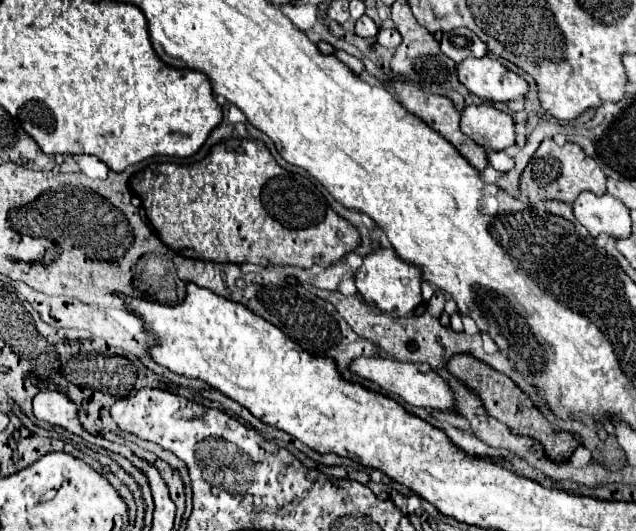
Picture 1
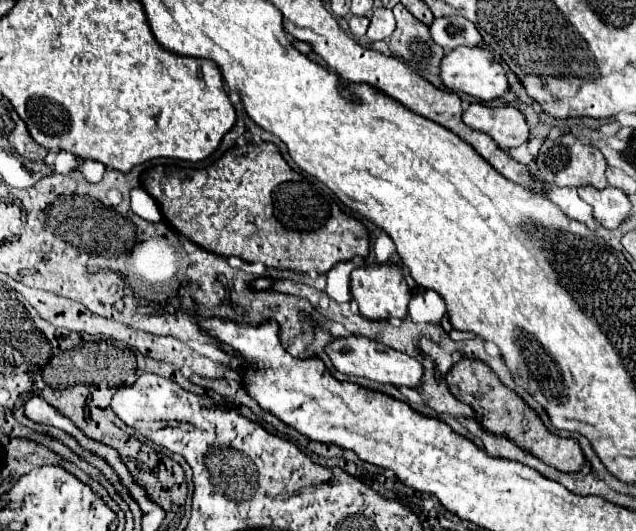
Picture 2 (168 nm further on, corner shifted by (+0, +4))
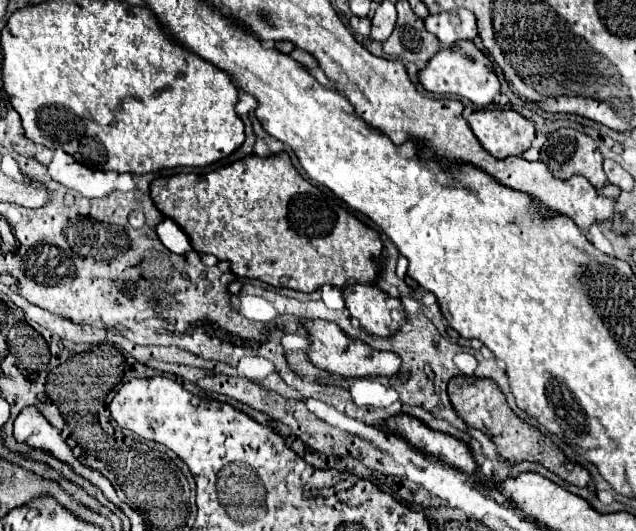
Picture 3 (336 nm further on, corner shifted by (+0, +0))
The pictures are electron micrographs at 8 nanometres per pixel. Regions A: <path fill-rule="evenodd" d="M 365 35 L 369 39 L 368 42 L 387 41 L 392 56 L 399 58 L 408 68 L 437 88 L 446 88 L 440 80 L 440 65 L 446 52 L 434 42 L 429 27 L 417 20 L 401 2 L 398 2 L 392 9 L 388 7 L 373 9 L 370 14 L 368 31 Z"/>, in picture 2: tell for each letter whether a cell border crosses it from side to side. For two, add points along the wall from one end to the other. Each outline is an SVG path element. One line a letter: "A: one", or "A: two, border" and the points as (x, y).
A: two, border (391, 9), (396, 24), (388, 41)

